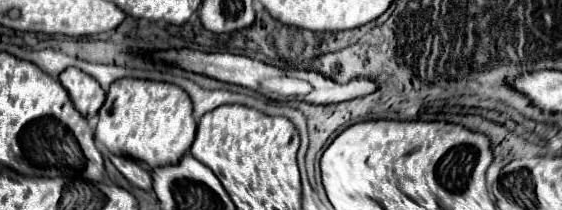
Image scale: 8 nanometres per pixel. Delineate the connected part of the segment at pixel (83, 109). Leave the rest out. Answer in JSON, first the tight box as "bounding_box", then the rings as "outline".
{"bounding_box":[58,68,106,118],"outline":[[[66,68],[58,80],[68,90],[74,108],[84,118],[92,118],[98,114],[106,100],[106,92],[102,90],[102,86],[98,86],[98,82],[92,76],[84,74],[78,68]]]}

